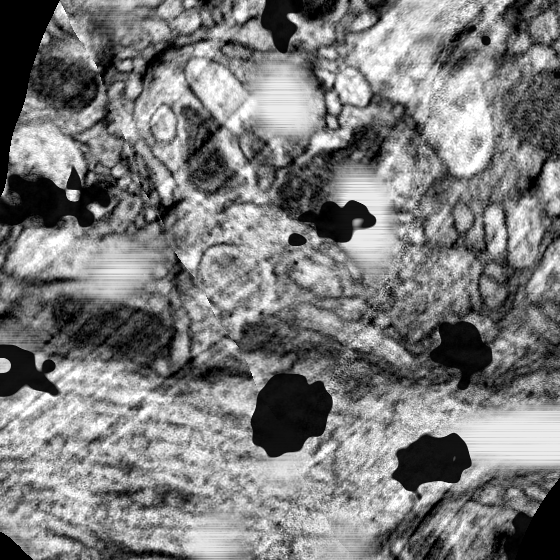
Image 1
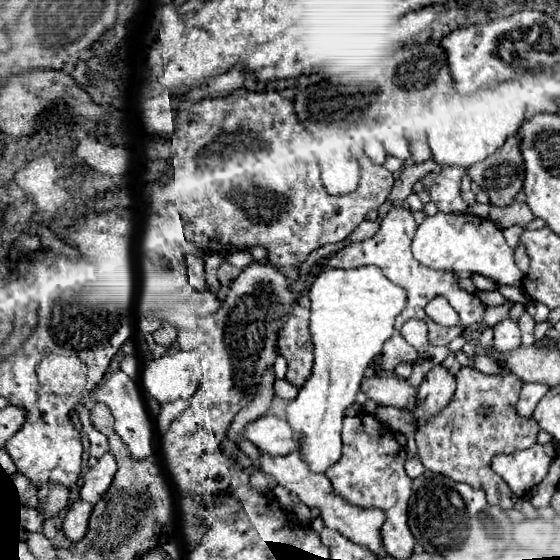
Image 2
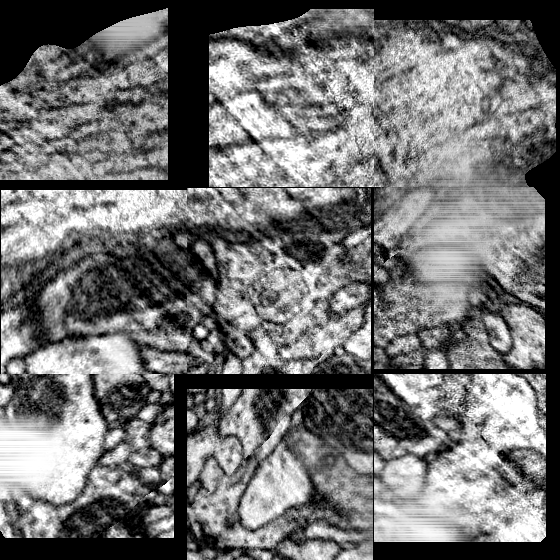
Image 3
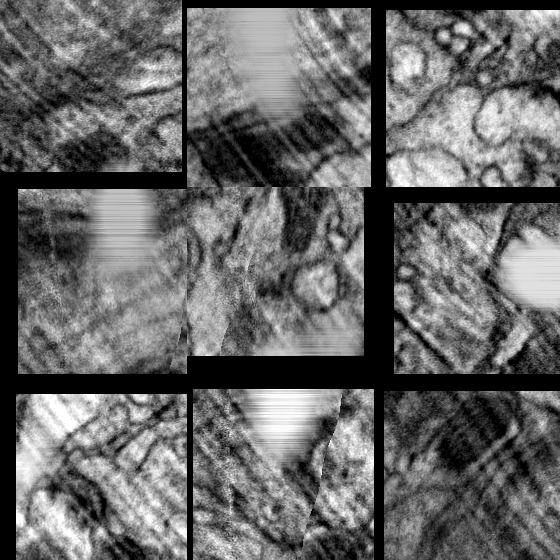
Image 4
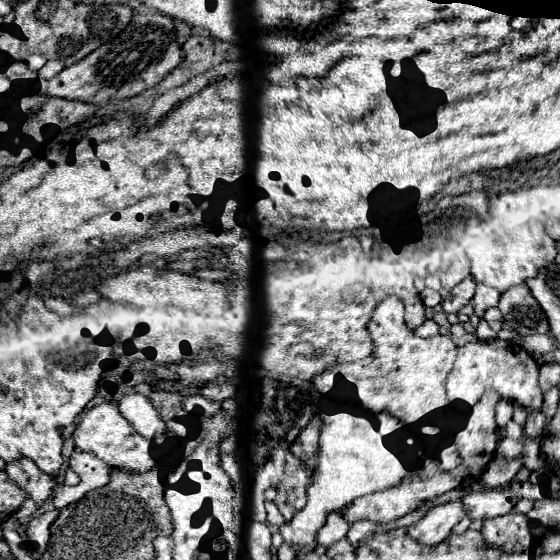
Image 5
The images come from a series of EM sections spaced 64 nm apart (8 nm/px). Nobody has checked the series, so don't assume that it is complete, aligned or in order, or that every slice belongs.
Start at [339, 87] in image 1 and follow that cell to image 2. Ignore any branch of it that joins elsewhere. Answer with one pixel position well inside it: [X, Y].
[271, 433]

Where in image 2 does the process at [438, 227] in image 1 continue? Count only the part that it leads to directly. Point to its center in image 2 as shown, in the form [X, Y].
[166, 336]

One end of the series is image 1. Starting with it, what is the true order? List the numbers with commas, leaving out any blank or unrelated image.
1, 3, 5, 4, 2

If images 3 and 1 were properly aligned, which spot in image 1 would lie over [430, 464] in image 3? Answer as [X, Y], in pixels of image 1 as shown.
[375, 91]

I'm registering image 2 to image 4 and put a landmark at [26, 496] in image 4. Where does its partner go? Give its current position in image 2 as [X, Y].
[335, 424]

